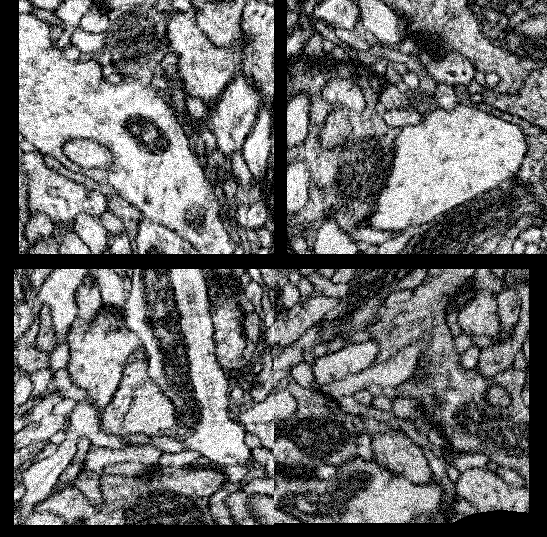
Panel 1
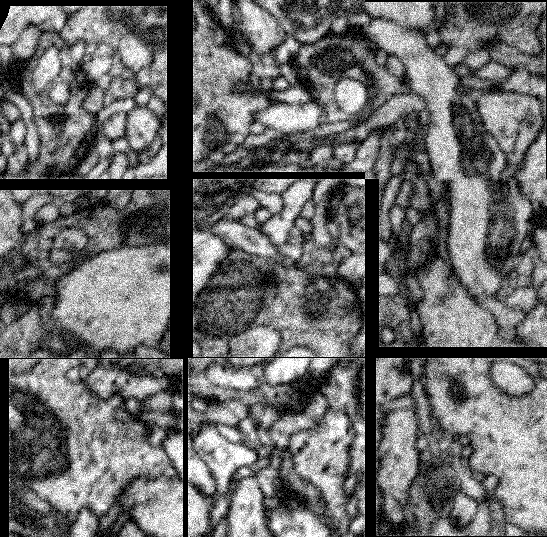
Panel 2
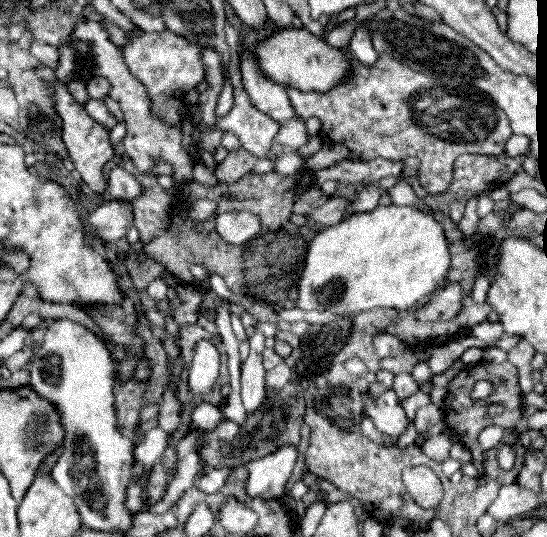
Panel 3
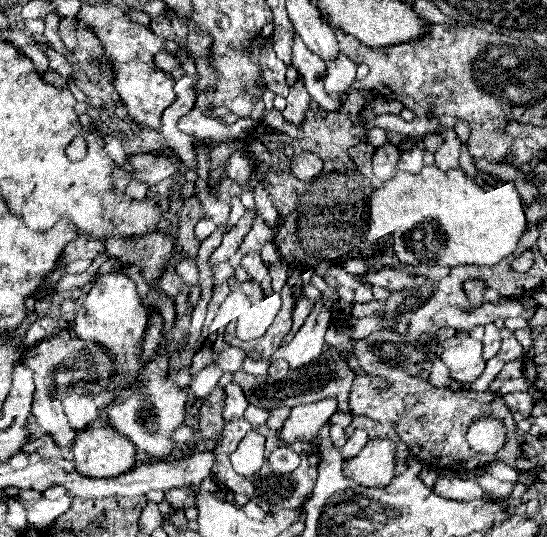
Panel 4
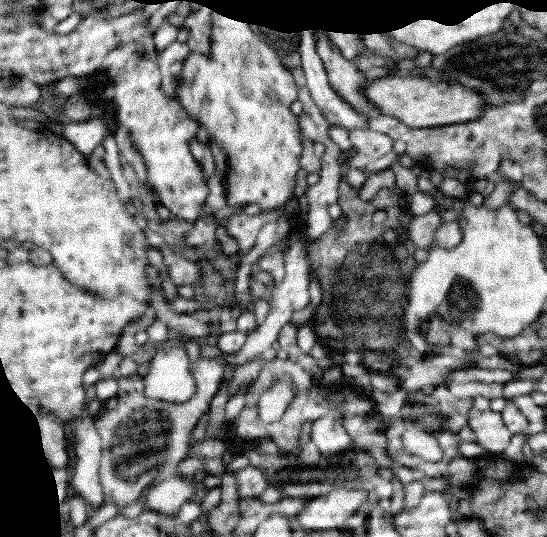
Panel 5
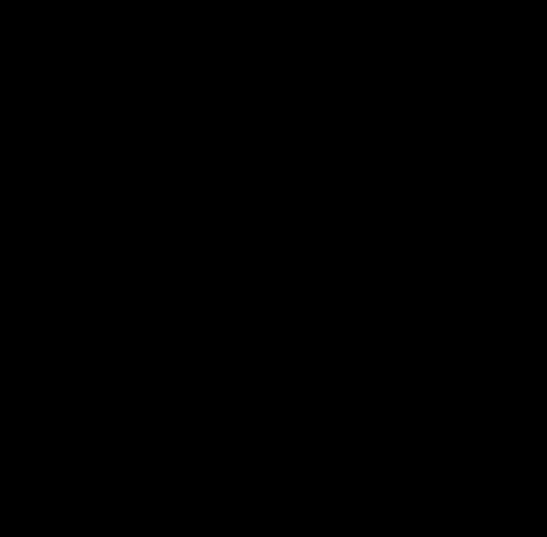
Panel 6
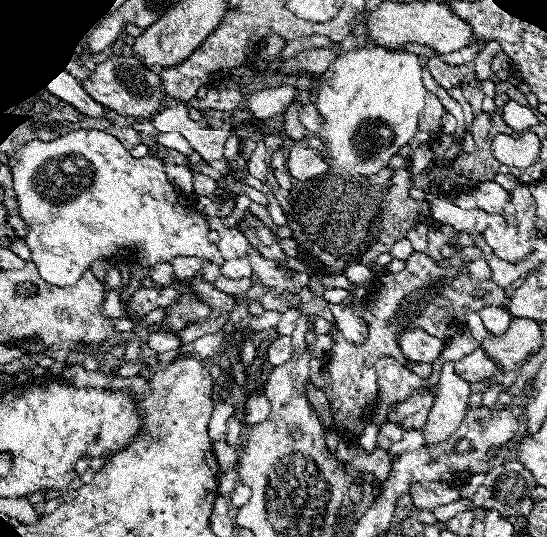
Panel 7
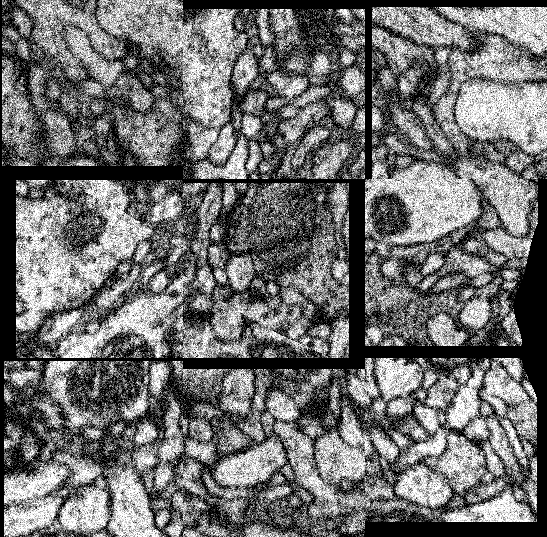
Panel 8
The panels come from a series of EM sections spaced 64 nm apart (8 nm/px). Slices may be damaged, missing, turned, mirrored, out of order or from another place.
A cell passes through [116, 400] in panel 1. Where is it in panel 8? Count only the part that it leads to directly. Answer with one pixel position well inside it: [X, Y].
[87, 511]

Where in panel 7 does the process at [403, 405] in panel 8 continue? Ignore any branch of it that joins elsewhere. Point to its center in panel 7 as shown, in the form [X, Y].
[530, 299]

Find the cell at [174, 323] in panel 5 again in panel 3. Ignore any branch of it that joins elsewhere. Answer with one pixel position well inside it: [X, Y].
[118, 321]

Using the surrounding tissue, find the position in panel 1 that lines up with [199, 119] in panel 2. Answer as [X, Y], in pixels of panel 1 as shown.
[426, 321]

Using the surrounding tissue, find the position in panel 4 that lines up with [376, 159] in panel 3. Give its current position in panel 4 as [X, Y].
[423, 116]

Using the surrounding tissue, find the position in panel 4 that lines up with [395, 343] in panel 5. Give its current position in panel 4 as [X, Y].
[385, 253]

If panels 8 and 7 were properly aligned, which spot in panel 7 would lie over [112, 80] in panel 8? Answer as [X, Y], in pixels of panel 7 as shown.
[115, 310]

